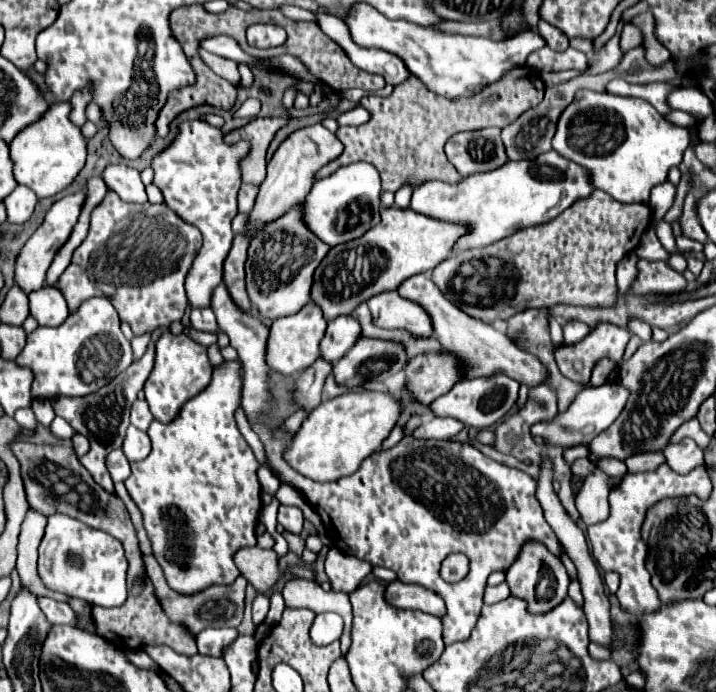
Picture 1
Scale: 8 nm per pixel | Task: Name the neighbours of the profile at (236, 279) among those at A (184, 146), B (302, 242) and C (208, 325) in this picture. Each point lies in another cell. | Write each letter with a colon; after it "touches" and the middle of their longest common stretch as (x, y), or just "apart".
A: touches (226, 258)
B: touches (245, 272)
C: apart

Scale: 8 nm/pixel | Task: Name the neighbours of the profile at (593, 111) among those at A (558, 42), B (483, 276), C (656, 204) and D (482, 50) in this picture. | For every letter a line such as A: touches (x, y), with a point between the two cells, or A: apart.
A: apart
B: touches (617, 199)
C: touches (652, 188)
D: apart

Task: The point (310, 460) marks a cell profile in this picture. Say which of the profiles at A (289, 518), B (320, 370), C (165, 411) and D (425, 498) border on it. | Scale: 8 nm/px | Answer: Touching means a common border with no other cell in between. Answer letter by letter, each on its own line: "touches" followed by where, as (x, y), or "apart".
A: apart
B: touches (317, 405)
C: apart
D: touches (315, 479)

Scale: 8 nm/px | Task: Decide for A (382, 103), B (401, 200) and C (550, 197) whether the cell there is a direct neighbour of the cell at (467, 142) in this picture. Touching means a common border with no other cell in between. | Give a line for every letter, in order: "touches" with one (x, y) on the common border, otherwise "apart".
A: touches (448, 140)
B: apart
C: touches (485, 171)

